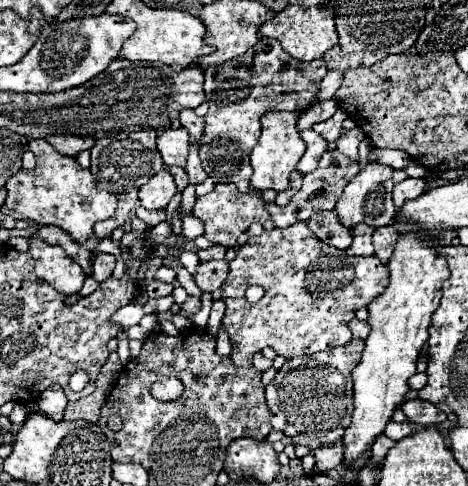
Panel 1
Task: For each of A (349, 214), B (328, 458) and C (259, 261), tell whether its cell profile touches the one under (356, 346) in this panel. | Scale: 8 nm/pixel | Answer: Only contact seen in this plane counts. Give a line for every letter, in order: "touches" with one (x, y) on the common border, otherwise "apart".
A: apart
B: touches (328, 444)
C: touches (319, 351)

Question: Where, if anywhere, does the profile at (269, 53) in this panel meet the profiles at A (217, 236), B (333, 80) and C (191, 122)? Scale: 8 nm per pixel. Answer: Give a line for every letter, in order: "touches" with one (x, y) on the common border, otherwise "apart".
A: touches (235, 186)
B: touches (319, 84)
C: touches (203, 130)

